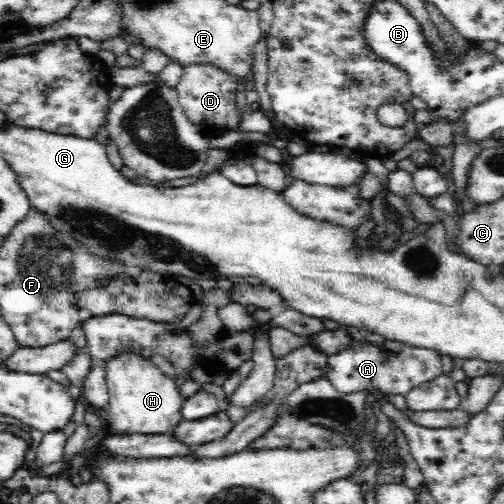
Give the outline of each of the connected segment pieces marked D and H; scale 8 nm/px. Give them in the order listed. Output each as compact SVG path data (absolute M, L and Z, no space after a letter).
M188 64L183 69L183 75L175 89L188 120L198 126L200 133L211 138L222 136L229 130L235 130L238 124L238 111L234 101L237 85L235 78L226 76L215 66Z
M125 348L101 362L104 371L104 381L108 387L109 406L106 409L108 420L117 433L162 434L180 420L180 407L183 397L179 394L179 386L156 366L150 357L144 357L140 350Z

